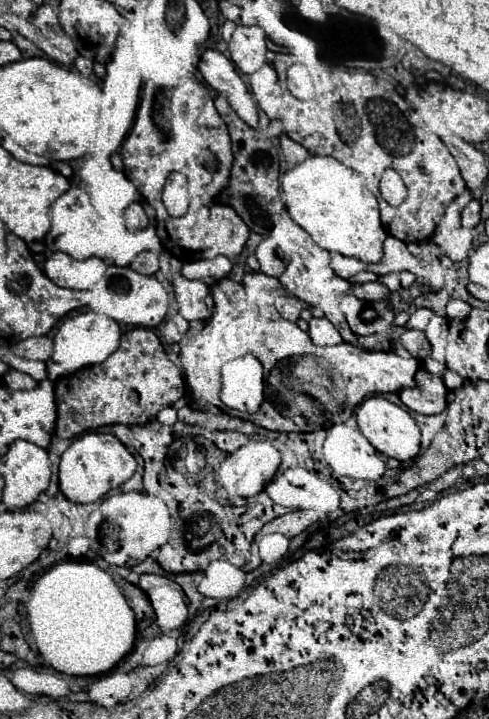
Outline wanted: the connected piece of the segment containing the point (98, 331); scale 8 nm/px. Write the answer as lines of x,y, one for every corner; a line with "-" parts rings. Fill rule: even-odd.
98,313
72,315
60,325
54,337
54,355
50,357
50,361
46,361
48,379
54,381
60,375
74,373
86,365
102,363
118,349
118,345
120,345
120,325
114,319

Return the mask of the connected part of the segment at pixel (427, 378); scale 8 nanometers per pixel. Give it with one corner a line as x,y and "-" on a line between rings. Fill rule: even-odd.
420,369
414,377
414,385
402,389
398,395
410,411
434,415
446,409
446,393
448,389
440,377
428,373
426,369

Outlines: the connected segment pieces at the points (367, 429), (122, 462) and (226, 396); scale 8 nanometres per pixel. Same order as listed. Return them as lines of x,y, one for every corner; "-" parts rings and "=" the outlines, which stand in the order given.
370,395
358,407
356,417
358,417
358,427
364,433
364,437
386,457
394,457
400,462
410,462
419,455
421,451
420,427
404,407
386,401
382,395
=
88,431
80,435
60,457
60,489
64,497
74,503
92,503
106,495
110,489
116,489
128,481
134,471
136,459
114,435
=
244,355
234,361
228,361
222,367
222,389
220,399
224,405
256,413
262,403
262,365
254,355

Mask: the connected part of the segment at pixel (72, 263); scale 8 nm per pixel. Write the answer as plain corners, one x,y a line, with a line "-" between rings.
56,251
44,265
46,275
60,287
92,289
106,273
106,263
98,257
78,261
68,253

